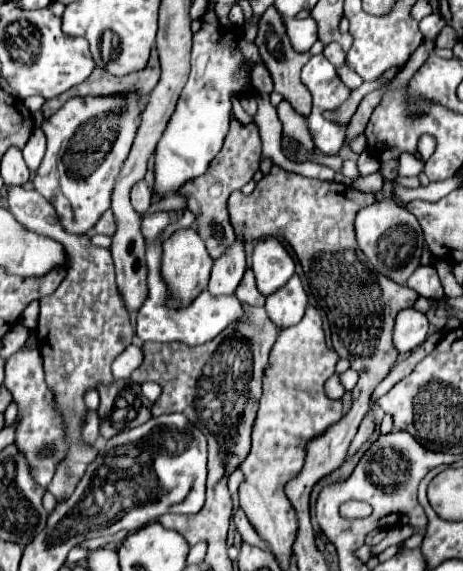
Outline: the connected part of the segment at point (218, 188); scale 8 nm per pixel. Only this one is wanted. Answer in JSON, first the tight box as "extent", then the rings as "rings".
{"extent":[177,117,261,259],"rings":[[[231,117],[229,133],[225,137],[223,149],[209,163],[207,173],[201,177],[189,179],[177,191],[177,195],[187,197],[187,209],[195,215],[197,233],[205,241],[207,251],[213,259],[217,259],[223,253],[223,249],[227,249],[227,245],[231,245],[231,241],[235,239],[235,233],[233,233],[233,227],[229,221],[227,199],[235,189],[247,185],[253,179],[253,173],[259,169],[259,157],[261,157],[261,139],[259,139],[257,125],[255,123],[241,125],[235,117]]]}

